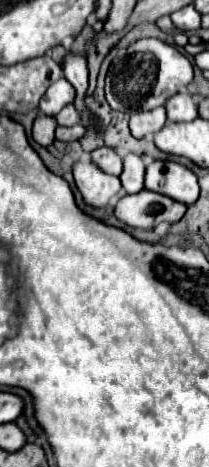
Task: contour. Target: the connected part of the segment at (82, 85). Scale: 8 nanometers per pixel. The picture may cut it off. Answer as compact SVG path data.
M66 52L66 60L62 60L62 72L64 78L76 88L76 102L74 106L82 112L82 120L84 124L96 124L96 120L86 112L84 106L84 94L88 88L88 66L86 66L86 58L82 54L76 52Z

